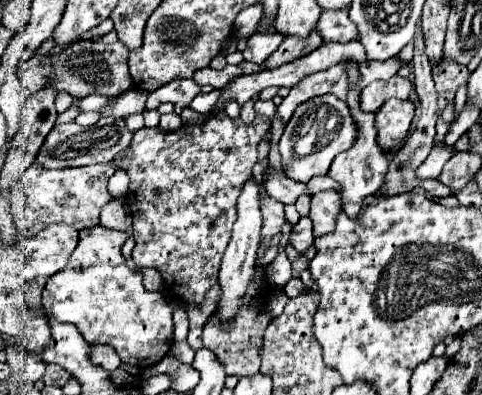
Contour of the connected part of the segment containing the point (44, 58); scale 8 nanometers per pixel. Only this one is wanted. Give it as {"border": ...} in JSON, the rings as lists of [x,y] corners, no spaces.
{"border":[[[78,40],[60,50],[58,54],[36,54],[34,58],[26,58],[26,62],[22,62],[18,68],[18,76],[30,94],[36,94],[46,86],[54,86],[56,92],[68,92],[74,98],[84,98],[90,94],[114,98],[134,88],[126,62],[128,50],[118,40],[112,44]]]}

